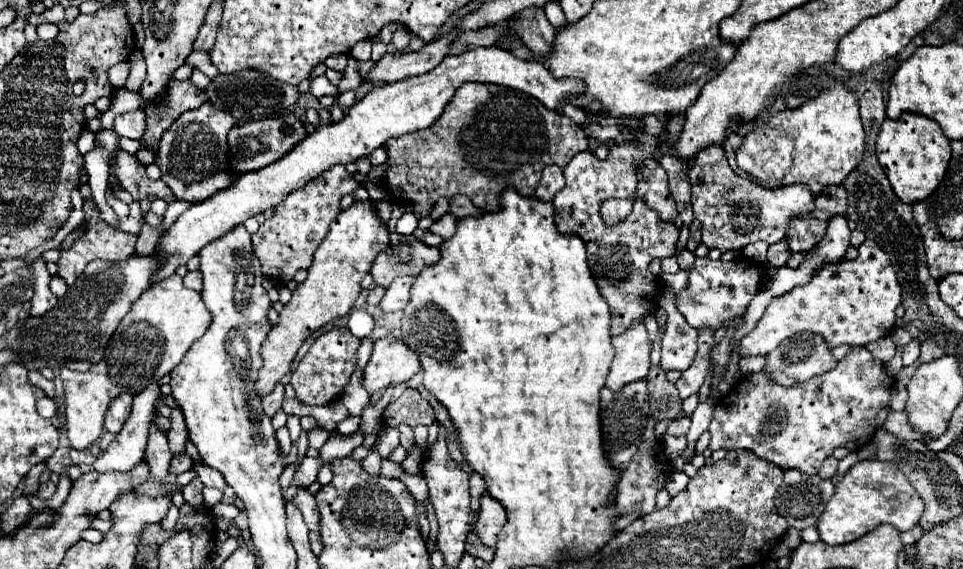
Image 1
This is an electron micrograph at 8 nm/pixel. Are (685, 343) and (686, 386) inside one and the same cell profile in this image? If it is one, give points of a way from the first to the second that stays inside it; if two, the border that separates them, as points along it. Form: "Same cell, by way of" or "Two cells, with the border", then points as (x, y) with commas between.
Two cells, with the border (682, 371), (687, 370), (692, 365), (692, 362), (696, 357), (698, 351), (699, 331)

